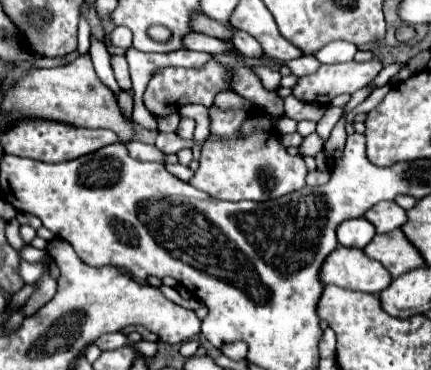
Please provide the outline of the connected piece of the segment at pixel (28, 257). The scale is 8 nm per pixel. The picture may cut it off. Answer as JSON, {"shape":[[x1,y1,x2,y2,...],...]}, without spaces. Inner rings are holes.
{"shape":[[27,245,23,248,20,253,21,259,33,263,33,262,40,262,42,259,49,258,48,252,46,250,39,250,31,245]]}

